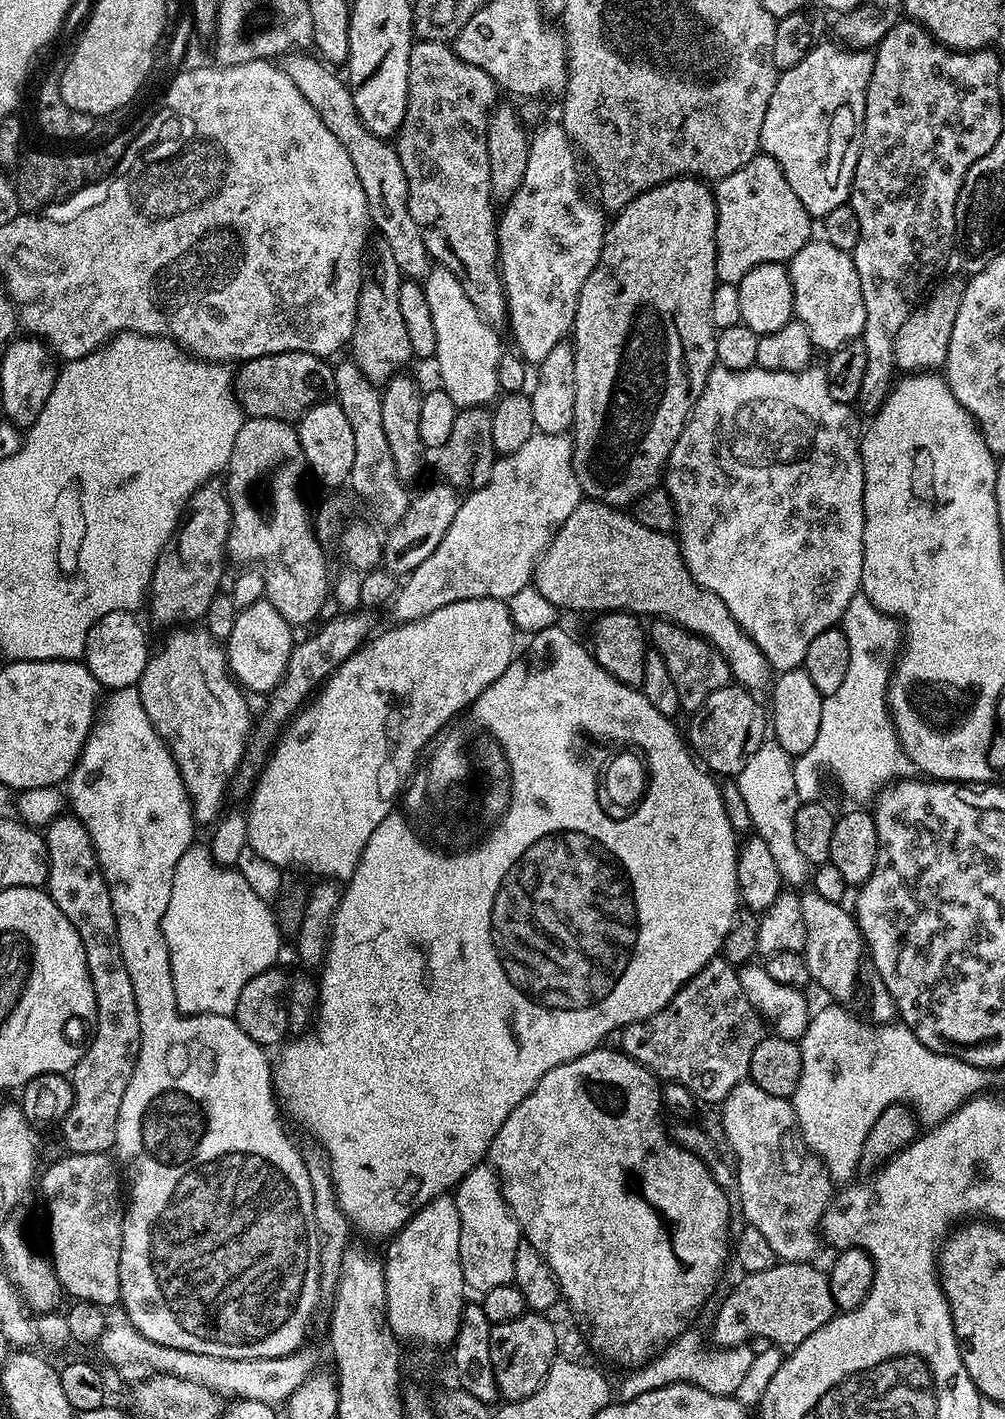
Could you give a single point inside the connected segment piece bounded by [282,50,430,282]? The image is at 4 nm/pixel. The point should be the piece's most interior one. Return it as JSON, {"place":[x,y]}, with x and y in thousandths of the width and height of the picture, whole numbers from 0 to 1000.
{"place":[377,119]}

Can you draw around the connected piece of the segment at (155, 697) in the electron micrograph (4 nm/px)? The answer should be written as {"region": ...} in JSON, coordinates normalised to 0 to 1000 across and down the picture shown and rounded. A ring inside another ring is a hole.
{"region":[[[175,441],[168,445],[171,446],[164,450],[163,455],[150,460],[137,481],[139,491],[153,514],[167,525],[181,545],[181,551],[191,566],[191,577],[196,581],[211,582],[224,572],[223,564],[227,561],[227,553],[243,536],[243,529],[251,517],[253,502],[251,505],[247,500],[247,490],[229,476],[227,464],[220,452],[214,451],[202,441]]]}

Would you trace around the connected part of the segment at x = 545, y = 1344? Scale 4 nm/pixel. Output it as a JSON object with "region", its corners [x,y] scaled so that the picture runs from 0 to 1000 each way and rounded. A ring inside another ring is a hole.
{"region":[[[522,926],[510,931],[490,934],[488,960],[497,983],[502,987],[527,985],[539,977],[547,963],[555,957],[551,935],[541,926]]]}

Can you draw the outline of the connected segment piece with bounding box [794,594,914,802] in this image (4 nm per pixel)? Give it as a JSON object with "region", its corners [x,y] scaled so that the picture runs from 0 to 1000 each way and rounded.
{"region":[[[854,419],[842,427],[838,442],[842,452],[846,452],[846,469],[838,483],[820,491],[818,512],[814,512],[810,526],[802,531],[791,533],[790,555],[797,565],[817,563],[820,544],[832,549],[833,554],[846,563],[864,565],[871,564],[883,553],[906,548],[909,544],[884,498],[884,483],[888,481],[888,472],[898,459],[898,440],[891,434],[884,434]]]}

